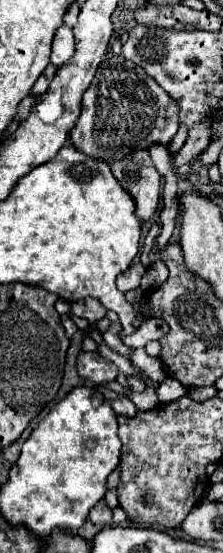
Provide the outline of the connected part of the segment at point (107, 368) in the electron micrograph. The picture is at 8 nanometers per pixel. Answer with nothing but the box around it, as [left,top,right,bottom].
[76,352,118,384]

